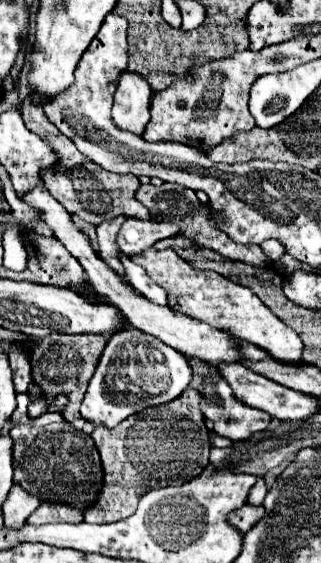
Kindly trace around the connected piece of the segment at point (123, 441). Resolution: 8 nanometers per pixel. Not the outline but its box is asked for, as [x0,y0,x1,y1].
[87,389,211,523]

